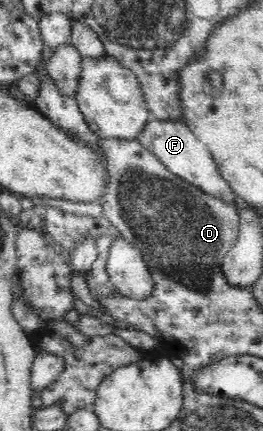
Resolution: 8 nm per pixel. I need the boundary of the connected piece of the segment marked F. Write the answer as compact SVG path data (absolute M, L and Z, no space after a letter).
M150 118L146 121L142 131L138 133L137 140L144 150L152 153L168 170L182 177L188 183L192 183L218 198L230 200L232 204L240 204L239 198L233 192L230 184L218 173L218 167L212 159L210 151L183 121L168 122Z

